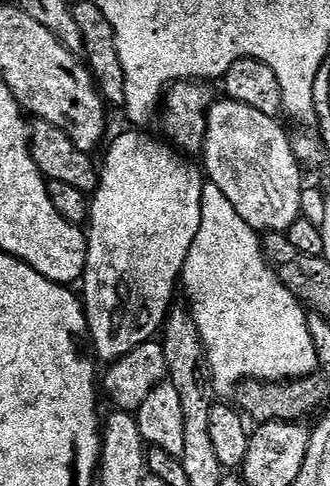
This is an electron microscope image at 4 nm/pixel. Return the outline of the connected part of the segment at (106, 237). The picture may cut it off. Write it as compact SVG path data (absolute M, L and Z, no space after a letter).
M127 129L131 131L123 131L119 136L116 137L115 140L111 143L111 148L107 151L107 156L104 157L103 163L101 159L101 170L99 172L99 185L95 188L93 194L89 199L89 222L85 227L85 234L87 237L87 260L85 261L85 265L83 266L83 277L81 280L81 288L83 287L83 291L81 290L81 298L83 301L83 311L87 315L87 334L89 336L90 346L93 348L94 354L98 356L100 360L107 359L106 361L114 361L116 359L120 359L121 357L125 357L125 353L129 353L133 349L137 349L137 345L141 345L142 343L152 342L160 334L163 323L167 320L167 312L172 310L173 303L171 303L171 298L175 295L175 287L177 291L177 284L180 282L181 276L183 274L183 266L185 265L185 261L189 257L189 249L193 249L193 241L197 237L197 233L201 229L201 205L203 204L203 192L205 190L205 175L202 170L198 166L194 167L192 160L188 158L188 156L180 153L178 150L172 148L171 144L164 141L162 138L156 137L154 139L151 135L142 135L142 130L139 129Z

